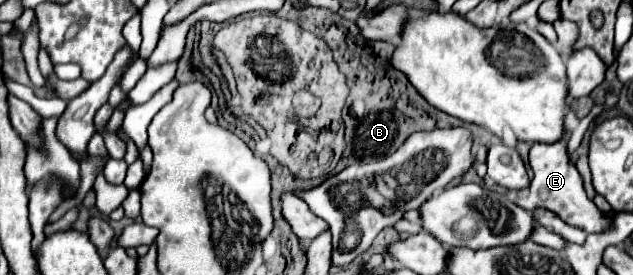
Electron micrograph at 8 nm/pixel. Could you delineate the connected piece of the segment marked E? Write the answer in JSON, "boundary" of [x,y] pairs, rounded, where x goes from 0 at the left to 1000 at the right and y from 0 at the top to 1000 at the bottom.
{"boundary":[[[896,491],[886,513],[874,520],[874,527],[845,520],[839,535],[839,556],[836,556],[836,593],[839,593],[839,615],[842,615],[839,709],[836,709],[833,731],[826,731],[826,738],[817,745],[829,753],[833,767],[867,760],[870,775],[880,775],[880,789],[886,789],[893,811],[899,811],[905,825],[918,825],[927,847],[946,847],[946,840],[965,833],[972,782],[949,767],[927,716],[927,702],[921,687],[921,651],[918,651],[915,622],[908,615],[908,600],[896,571],[893,513],[896,513]]]}

